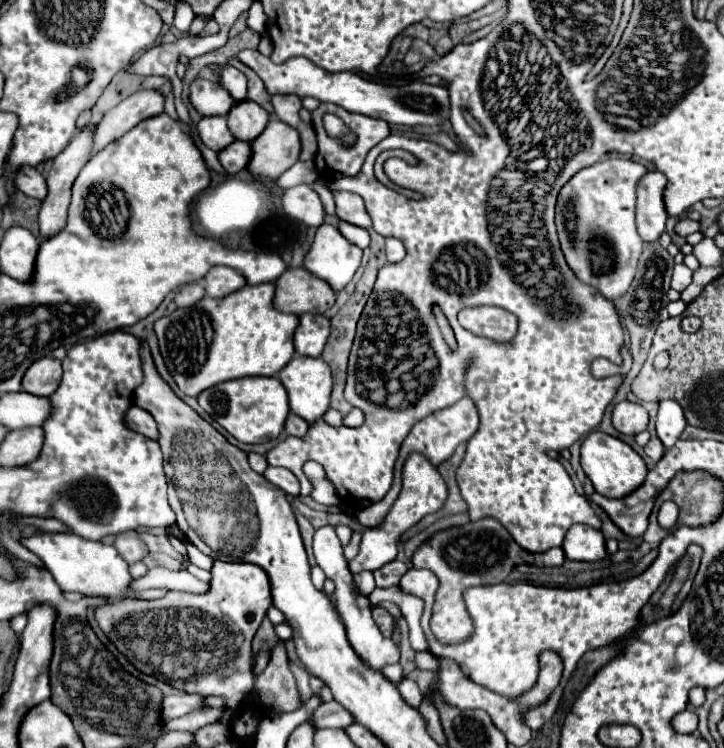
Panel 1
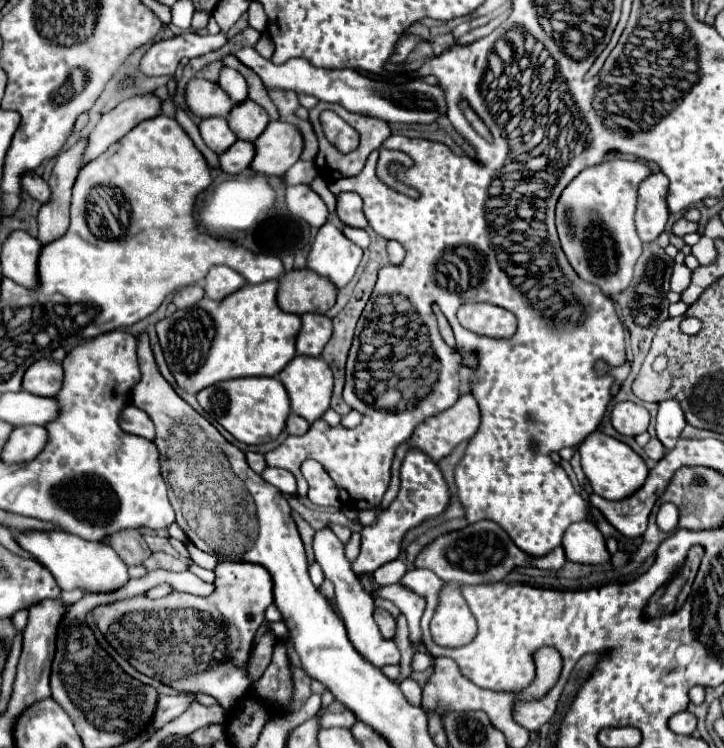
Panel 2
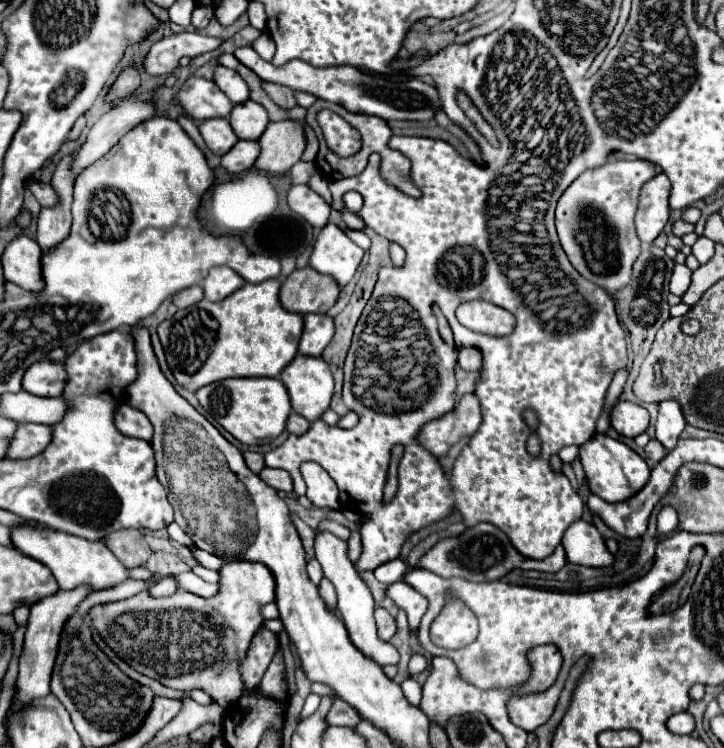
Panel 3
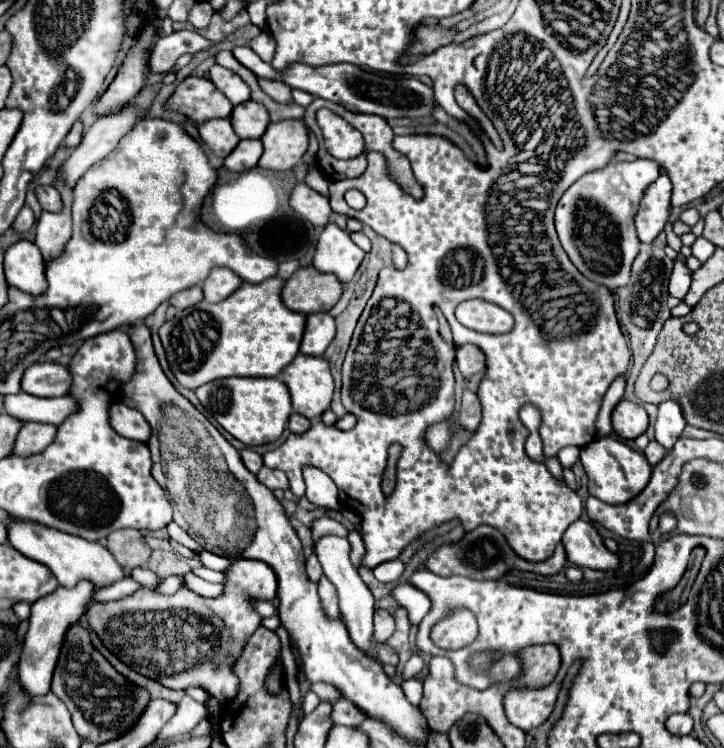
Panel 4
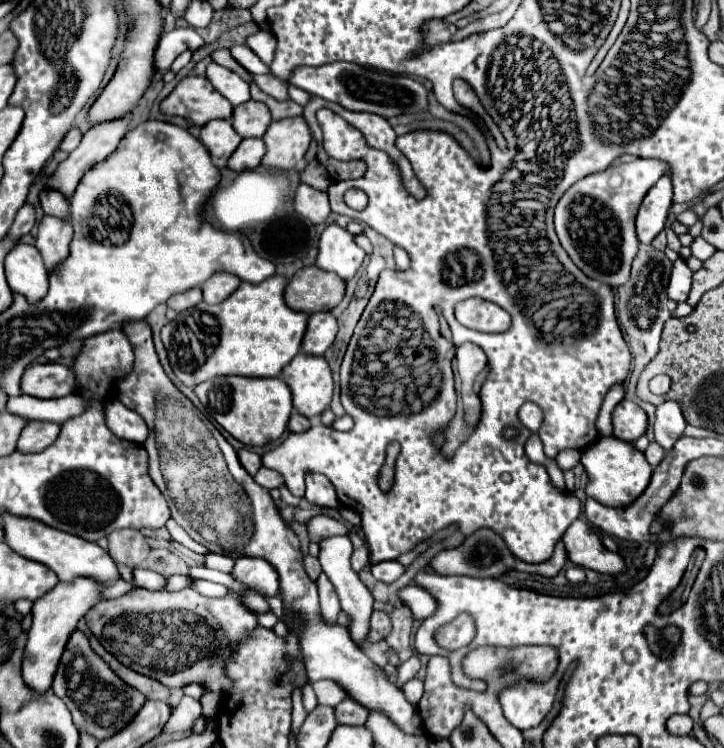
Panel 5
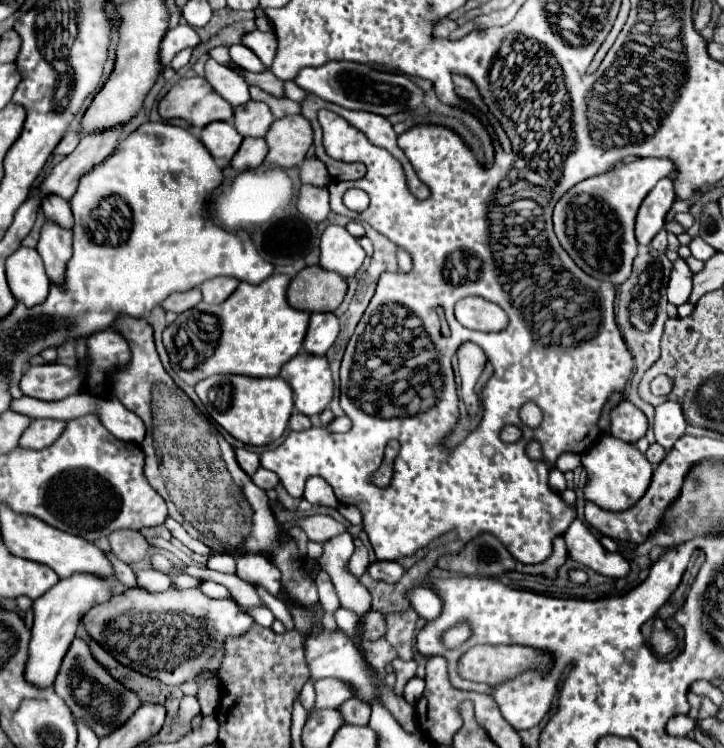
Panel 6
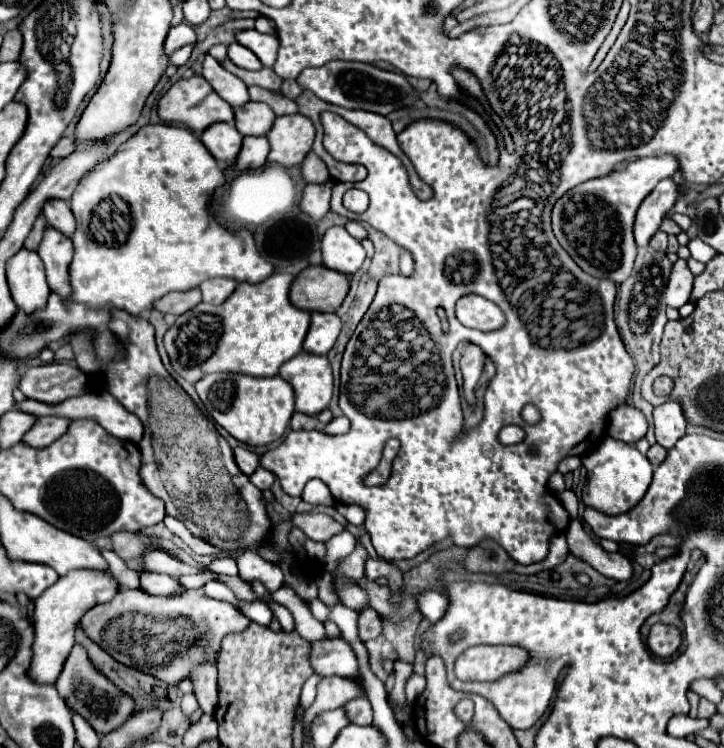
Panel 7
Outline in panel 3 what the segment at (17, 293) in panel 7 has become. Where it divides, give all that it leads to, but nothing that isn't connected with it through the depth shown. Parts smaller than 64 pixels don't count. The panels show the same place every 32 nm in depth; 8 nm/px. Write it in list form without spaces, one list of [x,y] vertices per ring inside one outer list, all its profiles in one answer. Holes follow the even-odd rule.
[[[18,236],[6,246],[2,254],[6,280],[28,292],[40,292],[44,288],[40,260],[42,260],[40,246],[28,236]]]

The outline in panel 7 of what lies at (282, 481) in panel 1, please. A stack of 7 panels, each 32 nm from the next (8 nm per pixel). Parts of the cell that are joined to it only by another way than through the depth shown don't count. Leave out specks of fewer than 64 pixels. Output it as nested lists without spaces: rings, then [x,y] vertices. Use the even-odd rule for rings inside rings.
[[[260,466],[260,468],[250,476],[250,482],[252,482],[256,488],[260,488],[260,490],[268,490],[268,488],[272,486],[272,482],[274,482],[274,474]]]

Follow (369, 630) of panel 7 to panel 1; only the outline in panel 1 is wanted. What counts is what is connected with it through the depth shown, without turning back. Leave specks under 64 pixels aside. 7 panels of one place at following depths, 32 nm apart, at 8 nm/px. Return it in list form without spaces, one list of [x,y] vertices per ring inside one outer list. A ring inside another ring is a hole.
[[[374,606],[372,614],[374,614],[374,620],[376,620],[382,636],[384,636],[384,638],[390,638],[392,632],[394,632],[394,618],[388,614],[388,610],[384,610],[384,608],[380,608],[380,606]]]

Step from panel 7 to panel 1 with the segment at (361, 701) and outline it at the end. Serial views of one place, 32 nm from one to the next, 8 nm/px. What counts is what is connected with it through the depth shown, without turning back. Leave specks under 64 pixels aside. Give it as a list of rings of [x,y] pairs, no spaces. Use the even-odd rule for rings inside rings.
[[[336,700],[320,704],[320,708],[312,716],[312,722],[316,728],[348,728],[348,724],[354,724],[352,714]]]

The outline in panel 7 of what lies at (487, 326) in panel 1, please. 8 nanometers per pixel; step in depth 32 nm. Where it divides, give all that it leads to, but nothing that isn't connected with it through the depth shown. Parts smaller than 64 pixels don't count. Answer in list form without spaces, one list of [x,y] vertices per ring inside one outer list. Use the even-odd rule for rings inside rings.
[[[472,294],[458,300],[456,316],[464,326],[484,330],[484,332],[498,330],[504,324],[504,314],[494,302]]]

